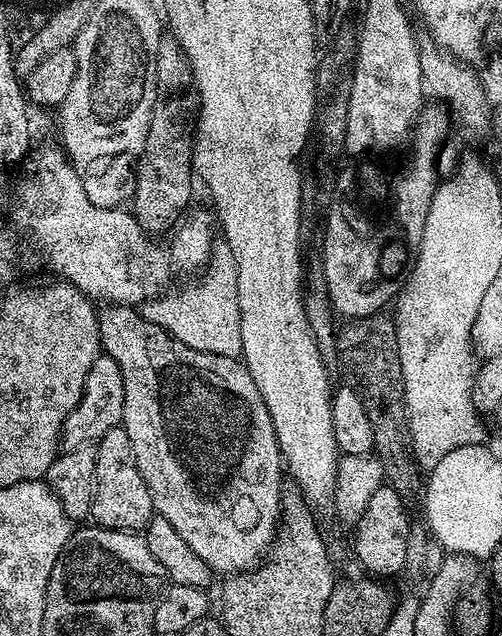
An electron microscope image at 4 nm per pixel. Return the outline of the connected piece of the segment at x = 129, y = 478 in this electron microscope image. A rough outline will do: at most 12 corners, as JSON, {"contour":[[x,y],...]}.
{"contour":[[123,425],[95,443],[91,521],[140,532],[154,517]]}

